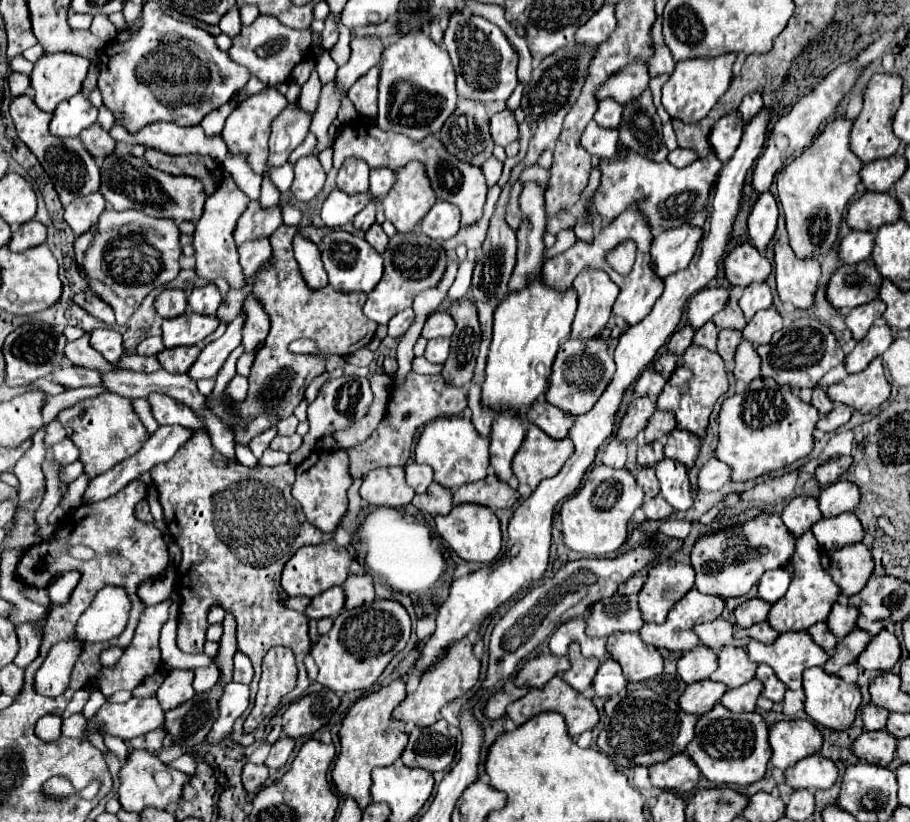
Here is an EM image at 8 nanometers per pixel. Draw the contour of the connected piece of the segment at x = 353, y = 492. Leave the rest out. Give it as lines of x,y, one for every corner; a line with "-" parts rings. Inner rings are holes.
355,479
355,481
353,481
353,485
351,485
351,487
348,490
348,500
349,500
349,504
348,504
348,511
345,515
345,517
343,517
343,519
341,520
341,523
339,524
339,528
343,528
343,529
348,529
351,522
356,518
357,514
360,511
360,504
361,504
361,497
358,494
358,489
361,486
361,479

